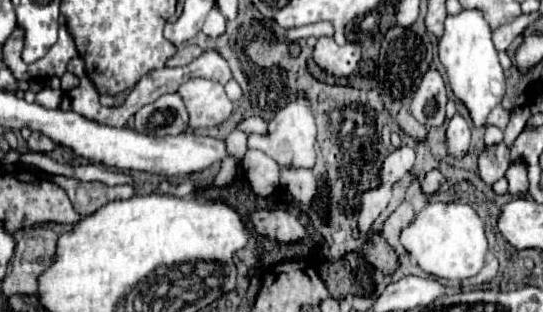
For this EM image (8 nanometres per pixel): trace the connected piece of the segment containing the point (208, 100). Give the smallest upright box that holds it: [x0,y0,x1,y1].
[177,78,233,128]

